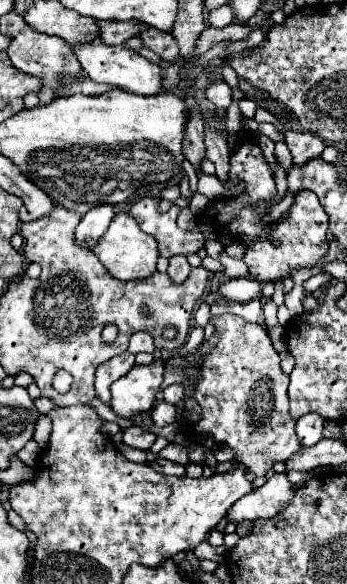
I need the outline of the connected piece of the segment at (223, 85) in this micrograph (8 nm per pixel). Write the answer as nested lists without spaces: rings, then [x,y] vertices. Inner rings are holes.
[[[226,81],[210,83],[206,89],[206,97],[220,109],[228,109],[232,105],[232,89],[228,87]]]

